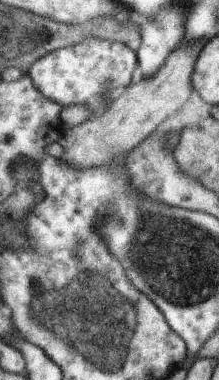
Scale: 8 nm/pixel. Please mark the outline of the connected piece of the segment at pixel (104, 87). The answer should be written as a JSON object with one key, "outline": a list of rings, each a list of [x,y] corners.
{"outline":[[[85,38],[75,45],[59,48],[39,58],[29,68],[36,86],[49,99],[65,106],[85,102],[109,109],[131,83],[133,69],[137,65],[137,55],[125,43],[98,38]]]}

